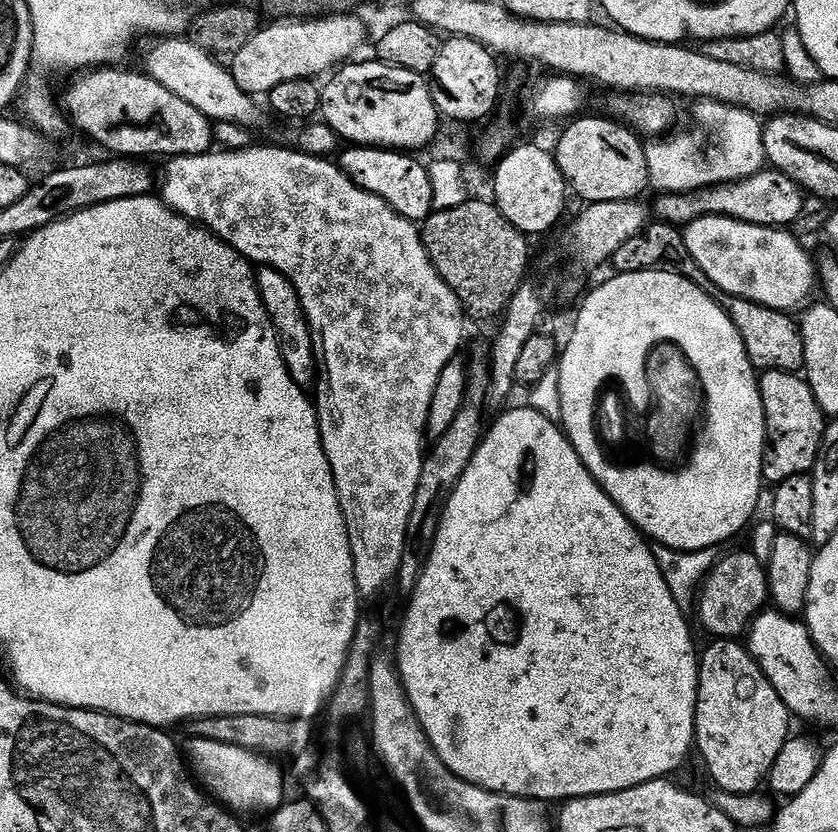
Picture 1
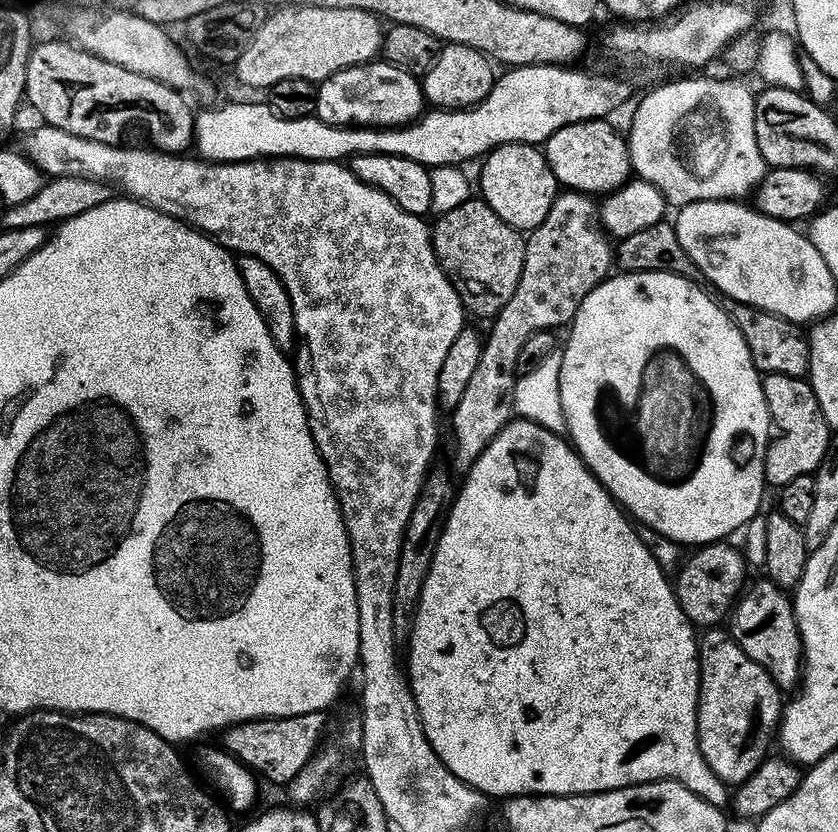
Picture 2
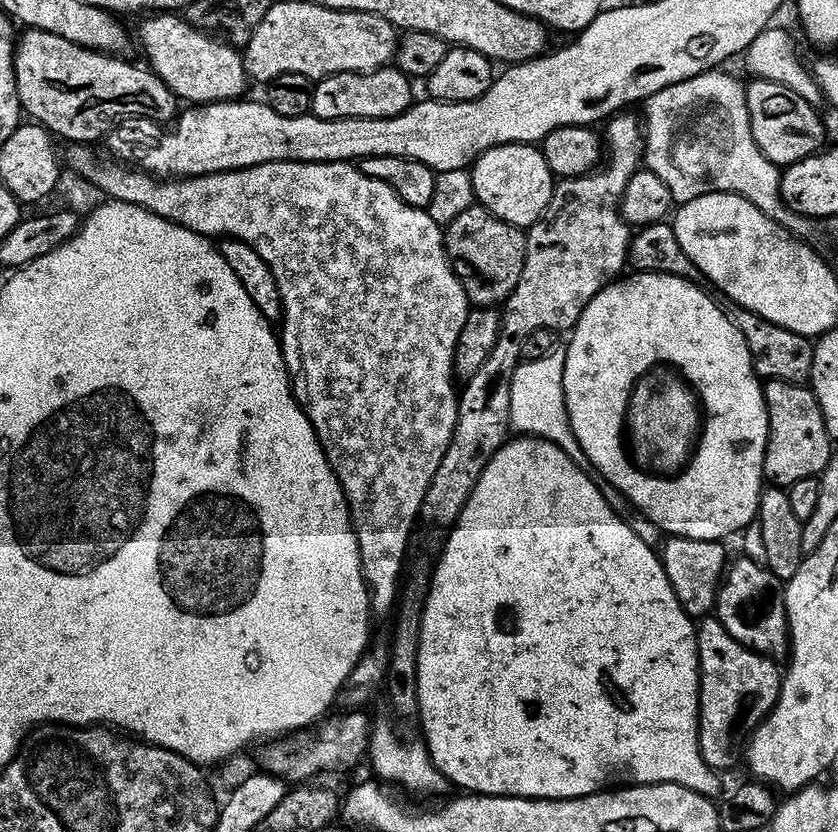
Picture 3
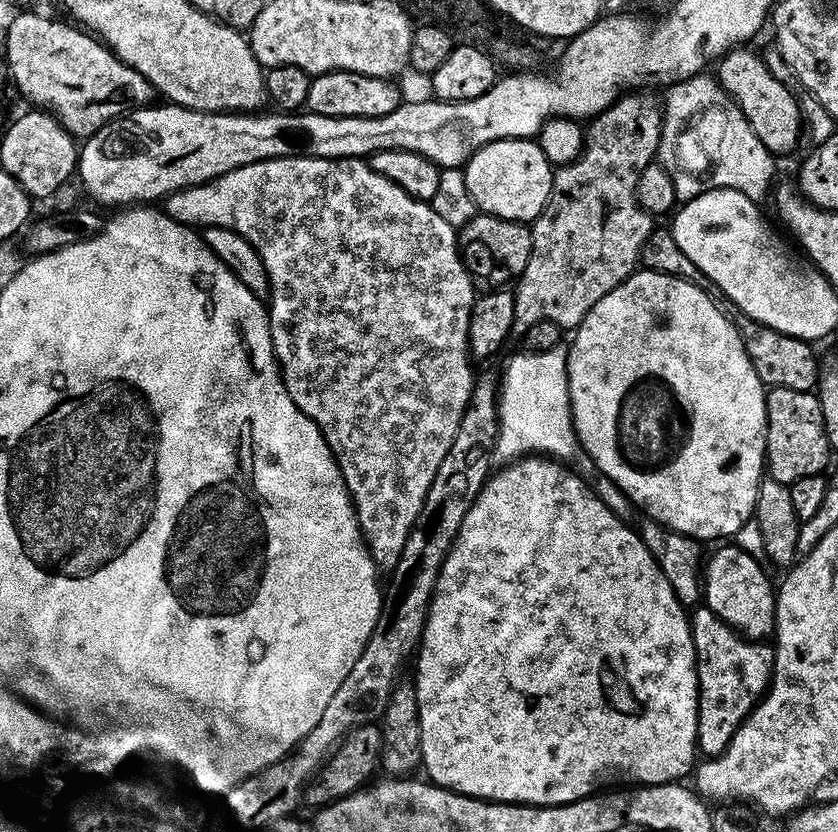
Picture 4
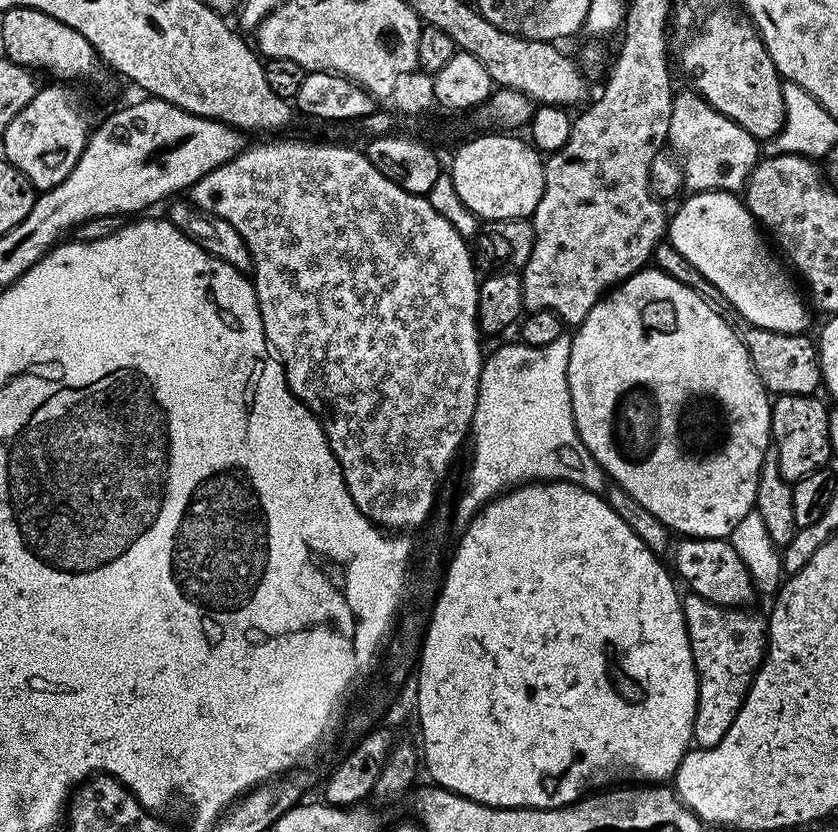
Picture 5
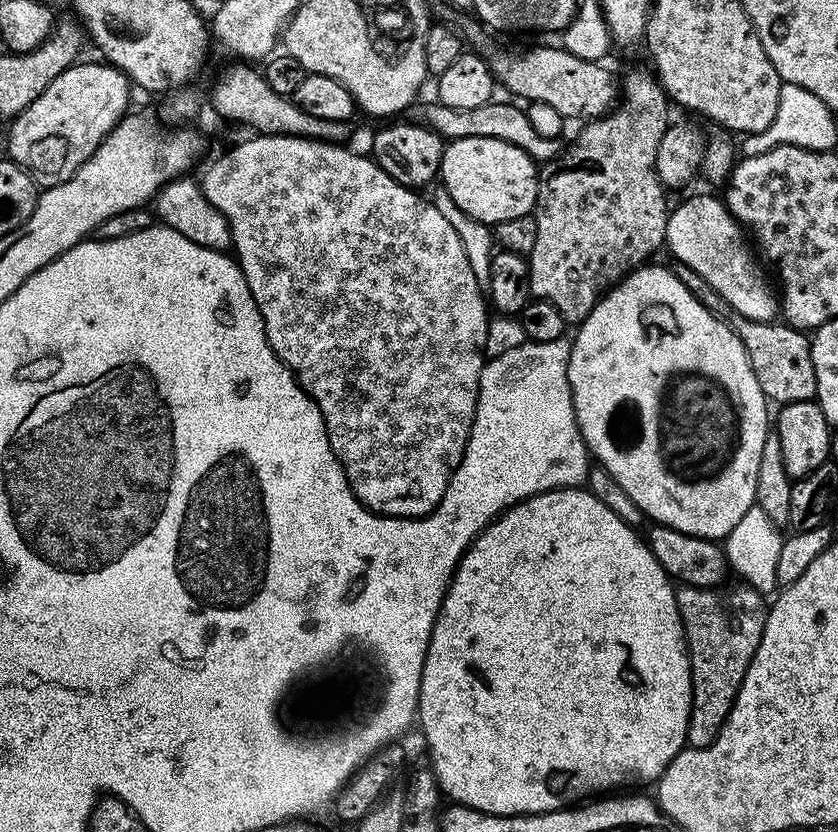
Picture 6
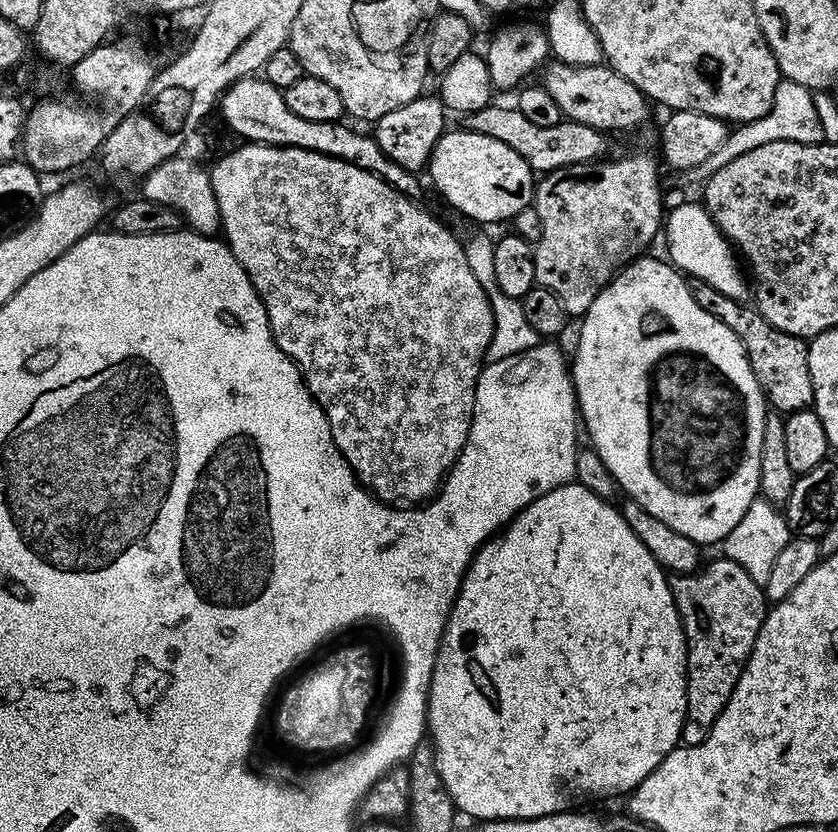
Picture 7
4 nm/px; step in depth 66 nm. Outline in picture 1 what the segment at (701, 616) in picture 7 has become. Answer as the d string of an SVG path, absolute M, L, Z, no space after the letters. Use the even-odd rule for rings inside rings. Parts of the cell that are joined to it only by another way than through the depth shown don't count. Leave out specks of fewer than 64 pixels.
M716 638L712 644L703 645L698 656L698 686L696 688L696 705L694 706L694 748L704 759L704 768L708 776L721 792L743 794L757 791L767 781L770 766L774 766L774 758L778 758L778 750L788 740L790 729L788 720L790 713L787 706L778 698L778 693L770 682L766 682L766 674L754 662L743 643L732 638Z

